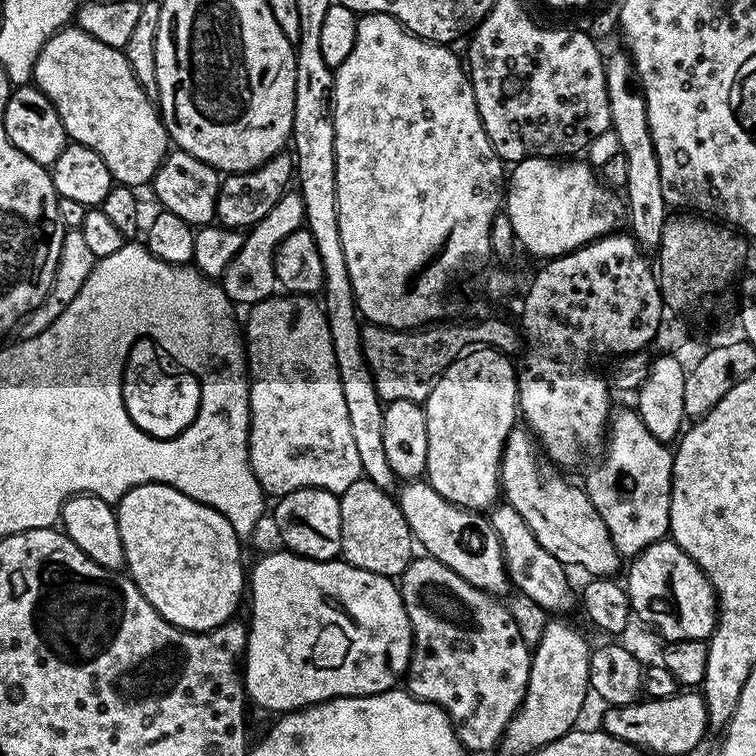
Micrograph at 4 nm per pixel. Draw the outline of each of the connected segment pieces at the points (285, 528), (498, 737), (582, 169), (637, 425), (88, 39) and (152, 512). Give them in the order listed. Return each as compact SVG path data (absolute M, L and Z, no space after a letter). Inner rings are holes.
M299 488L279 497L276 504L276 532L285 549L311 560L334 560L342 546L342 514L340 498L335 492L321 488Z
M431 558L423 559L413 559L398 580L402 602L412 627L412 657L406 673L407 691L419 700L444 709L465 748L473 753L488 752L503 741L506 726L524 700L532 665L530 646L522 638L518 622L514 622L503 599L478 590L478 586L470 586L470 582L466 582L466 578L458 578L450 566L442 566L442 562Z
M535 156L515 161L506 176L506 213L513 227L515 243L521 249L524 247L532 256L555 258L594 240L601 240L603 236L617 231L616 223L622 220L626 212L621 197L616 197L615 194L617 193L597 175L593 165L580 158Z
M639 411L619 412L610 420L605 456L597 468L589 470L582 487L590 502L594 502L594 510L602 514L602 522L606 522L606 530L610 530L621 557L631 558L669 535L674 452L665 441L646 430Z
M65 26L49 38L46 46L42 46L32 79L35 87L40 88L46 98L50 98L54 110L58 110L58 118L62 118L69 141L94 150L98 158L106 162L116 184L147 185L156 175L160 163L170 151L168 132L164 129L153 97L140 85L121 49L98 42L98 38L86 34L81 28Z
M147 484L146 486L134 486L134 490L130 490L115 505L116 517L118 518L118 534L122 534L122 550L124 551L124 563L126 565L127 575L138 586L138 590L146 598L146 602L150 602L150 606L154 606L154 610L158 610L158 614L162 614L162 618L166 618L166 622L170 622L174 626L184 628L188 632L210 632L212 629L222 626L227 620L233 619L237 615L236 607L240 604L240 595L246 592L246 564L240 561L240 544L241 537L234 534L234 530L230 526L230 522L218 510L214 510L210 506L206 506L202 502L198 502L194 498L190 498L186 494L182 494L178 490L174 490L168 484Z

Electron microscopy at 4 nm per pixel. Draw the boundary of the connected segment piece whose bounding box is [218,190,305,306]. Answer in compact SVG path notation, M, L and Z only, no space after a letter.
M289 190L278 202L274 202L274 210L262 218L262 222L255 224L245 235L242 250L234 254L234 258L226 266L223 276L218 283L224 289L233 305L251 306L268 299L277 291L276 278L276 248L290 234L294 234L305 223L304 206L299 191Z

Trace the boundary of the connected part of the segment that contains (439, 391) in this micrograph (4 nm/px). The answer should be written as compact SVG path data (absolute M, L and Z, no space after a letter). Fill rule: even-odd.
M493 348L472 349L442 373L422 405L428 439L426 483L460 508L482 512L500 496L501 454L516 426L519 407L516 368L509 360Z

